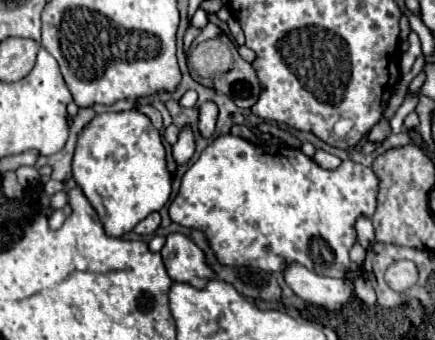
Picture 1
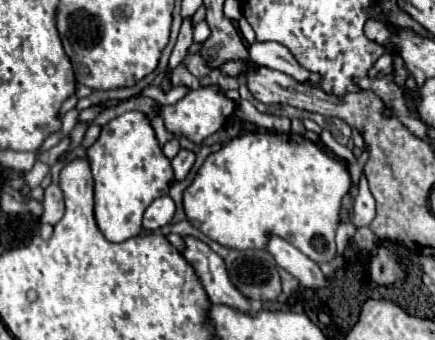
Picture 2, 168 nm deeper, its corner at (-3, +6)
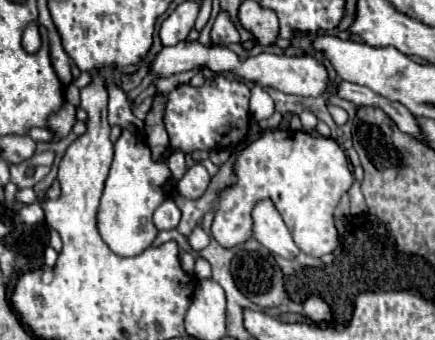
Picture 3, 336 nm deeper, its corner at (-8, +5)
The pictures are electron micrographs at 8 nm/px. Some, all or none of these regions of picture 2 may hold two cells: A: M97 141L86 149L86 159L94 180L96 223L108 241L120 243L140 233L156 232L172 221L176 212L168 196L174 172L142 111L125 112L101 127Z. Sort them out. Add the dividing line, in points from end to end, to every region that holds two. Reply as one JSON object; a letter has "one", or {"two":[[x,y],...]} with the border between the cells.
{"A":{"two":[[167,196],[157,197],[143,212],[141,220],[143,230]]}}

